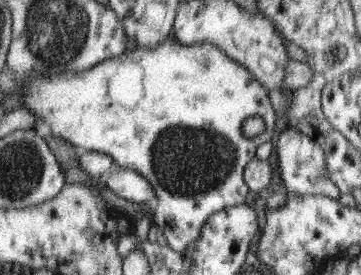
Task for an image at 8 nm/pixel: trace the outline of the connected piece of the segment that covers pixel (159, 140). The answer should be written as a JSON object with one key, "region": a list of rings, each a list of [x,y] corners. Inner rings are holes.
{"region":[[[171,38],[171,40],[166,40],[156,49],[150,50],[137,47],[134,52],[127,51],[116,59],[107,59],[104,63],[96,64],[88,71],[78,72],[78,74],[70,74],[70,72],[68,74],[66,72],[62,72],[62,74],[32,74],[32,78],[24,81],[24,86],[22,87],[24,87],[22,108],[29,108],[39,118],[39,124],[46,123],[54,137],[68,141],[72,146],[75,146],[78,152],[98,151],[106,153],[114,159],[116,166],[134,169],[150,182],[150,186],[154,188],[154,194],[156,194],[156,200],[152,202],[153,222],[162,230],[162,234],[166,236],[168,246],[181,255],[185,254],[188,244],[194,243],[194,240],[202,236],[202,227],[205,226],[206,219],[210,218],[210,215],[224,208],[242,205],[254,199],[249,185],[245,182],[246,164],[249,164],[250,160],[255,158],[256,148],[260,144],[270,141],[277,130],[275,111],[267,95],[266,88],[262,87],[262,83],[253,76],[253,73],[245,65],[234,61],[232,57],[228,57],[221,49],[207,43],[182,45],[178,40]],[[254,117],[259,117],[264,122],[266,131],[254,137],[242,135],[244,124]]]}

